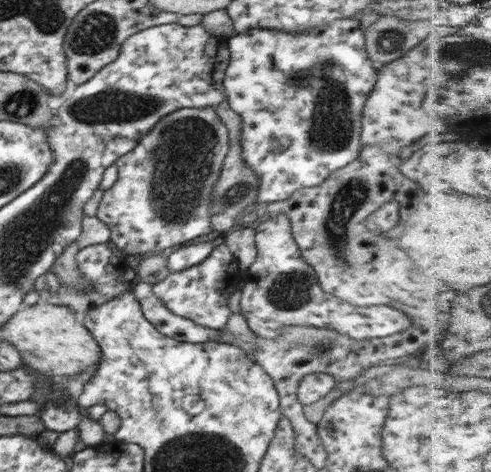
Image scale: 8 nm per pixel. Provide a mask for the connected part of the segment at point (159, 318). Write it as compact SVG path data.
M141 281L135 282L134 294L141 304L143 315L163 334L185 343L208 342L218 337L221 330L198 326L191 318L187 319L167 309L167 306L154 296L153 286Z

